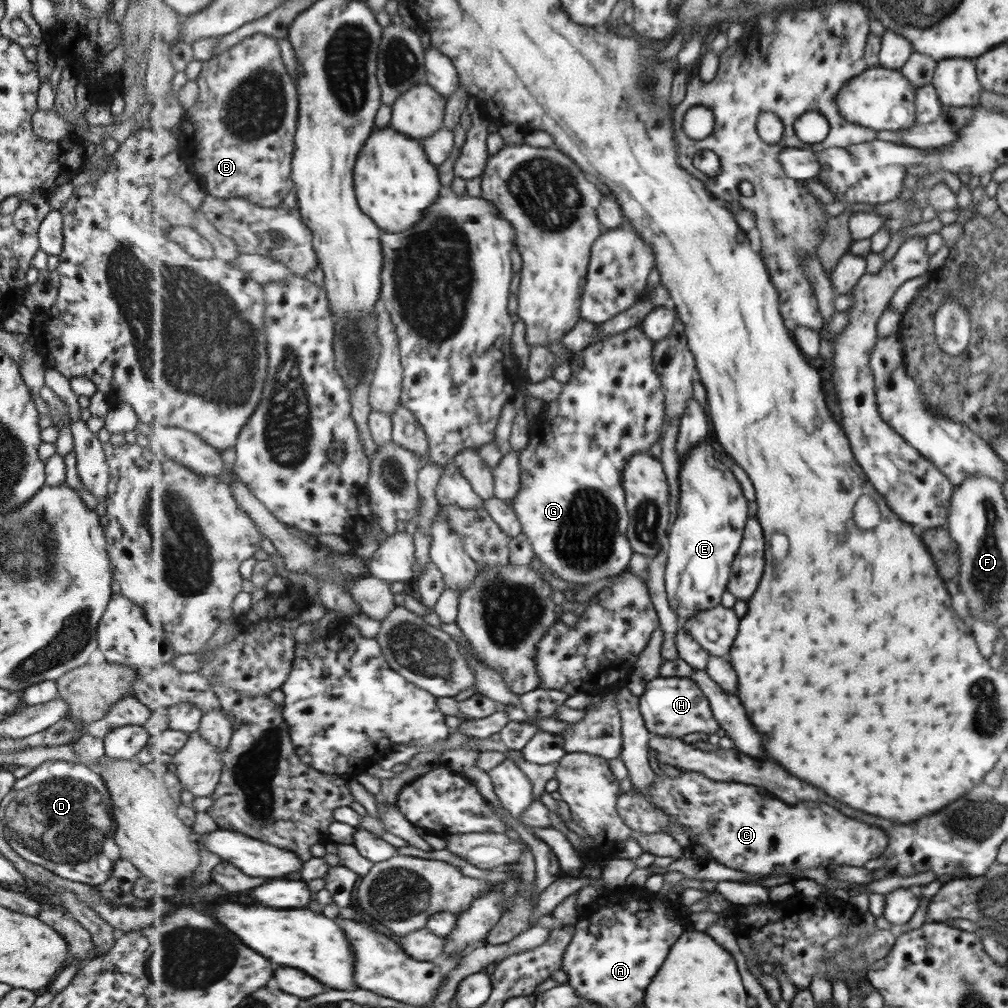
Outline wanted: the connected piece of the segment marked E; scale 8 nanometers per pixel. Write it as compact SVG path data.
M699 443L692 448L681 461L680 501L678 515L670 526L668 533L668 561L666 564L666 591L670 607L680 616L682 621L696 617L705 610L711 610L722 604L725 591L728 590L731 574L731 564L734 564L742 545L743 530L746 529L749 518L749 502L743 496L741 484L735 478L733 470L727 468L717 456L713 446Z

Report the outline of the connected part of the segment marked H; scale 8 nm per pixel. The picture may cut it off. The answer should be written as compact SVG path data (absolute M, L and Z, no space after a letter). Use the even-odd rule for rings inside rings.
M659 677L649 682L647 690L640 696L640 707L647 728L652 734L671 738L683 738L687 734L702 732L703 734L715 734L721 728L719 721L712 711L710 700L702 691L702 688L691 677Z

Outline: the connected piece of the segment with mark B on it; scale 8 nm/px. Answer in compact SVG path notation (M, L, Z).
M266 34L243 39L225 56L205 59L196 81L200 86L199 98L186 111L174 136L180 142L183 162L202 181L211 196L246 198L257 206L269 208L283 206L285 196L296 190L292 172L300 119L300 93L282 57L279 40Z

